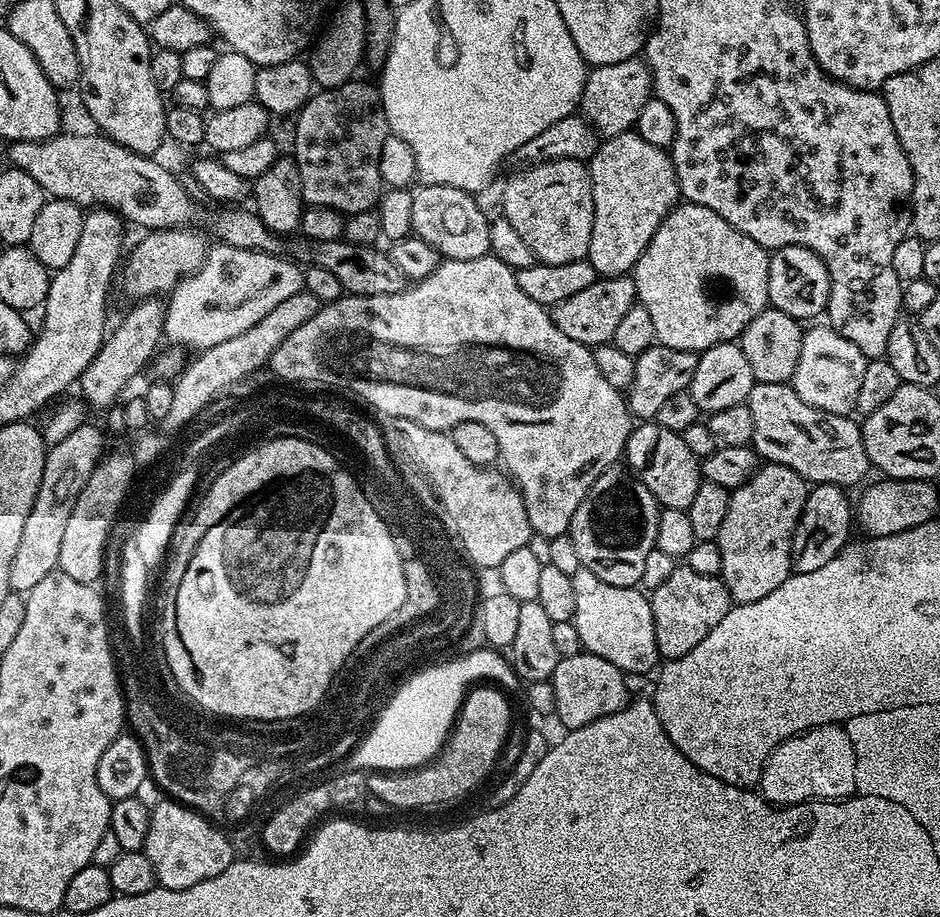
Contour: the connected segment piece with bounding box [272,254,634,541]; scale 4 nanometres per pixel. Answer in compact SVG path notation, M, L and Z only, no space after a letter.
M490 254L469 260L441 259L434 274L409 283L401 292L394 294L373 296L345 294L334 303L320 307L318 314L314 314L310 322L298 326L298 330L294 330L290 338L286 338L276 347L272 356L282 366L288 364L288 369L299 386L325 384L326 387L337 388L340 392L349 392L350 395L365 400L370 407L377 408L377 413L394 418L406 418L410 422L418 422L418 426L426 426L435 432L448 432L454 426L458 426L458 422L482 422L482 426L486 426L486 430L492 431L494 438L498 438L499 463L524 499L526 518L533 533L537 537L544 536L545 541L567 533L574 518L574 510L582 506L582 498L586 498L590 486L594 486L597 478L623 457L624 447L634 427L634 417L628 411L627 399L622 395L621 389L610 386L610 382L602 378L598 366L594 363L592 349L587 348L582 342L574 342L574 338L568 337L567 334L562 334L562 330L554 326L551 311L545 305L534 302L534 298L526 298L526 293L518 287L514 269Z

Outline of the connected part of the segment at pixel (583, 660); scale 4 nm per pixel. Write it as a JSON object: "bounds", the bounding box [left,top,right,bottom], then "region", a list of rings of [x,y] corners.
{"bounds":[550,650,630,729],"region":[[[581,650],[573,656],[561,656],[550,683],[554,686],[555,719],[560,719],[565,729],[581,728],[598,718],[606,718],[630,703],[626,674],[614,662],[598,658],[593,652]]]}

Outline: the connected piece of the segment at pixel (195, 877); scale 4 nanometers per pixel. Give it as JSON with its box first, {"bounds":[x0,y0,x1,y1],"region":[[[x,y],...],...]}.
{"bounds":[142,799,234,890],"region":[[[171,799],[150,808],[150,830],[146,830],[146,842],[142,851],[154,866],[156,883],[166,890],[186,890],[214,878],[226,870],[234,859],[232,842],[227,831],[221,830],[207,816]]]}

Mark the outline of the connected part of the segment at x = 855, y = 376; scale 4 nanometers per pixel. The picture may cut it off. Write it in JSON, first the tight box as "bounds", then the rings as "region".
{"bounds":[790,325,868,415],"region":[[[818,325],[808,328],[802,335],[800,356],[790,382],[802,402],[827,413],[851,415],[864,386],[868,359],[858,346],[834,331],[831,325]]]}

